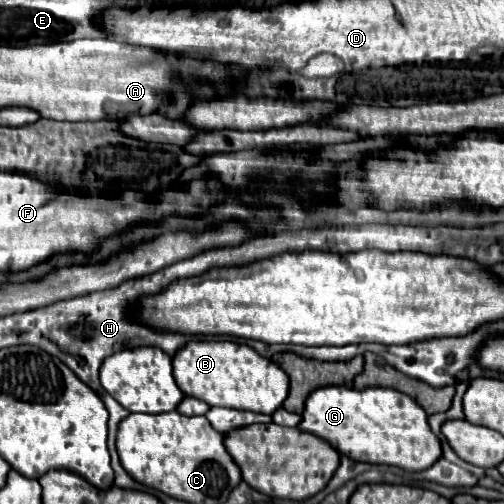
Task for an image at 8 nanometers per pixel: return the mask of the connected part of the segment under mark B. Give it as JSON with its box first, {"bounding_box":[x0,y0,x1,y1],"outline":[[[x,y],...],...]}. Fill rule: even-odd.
{"bounding_box":[172,341,288,415],"outline":[[[192,341],[172,357],[174,379],[184,395],[196,397],[210,407],[244,409],[272,415],[288,397],[288,375],[254,349],[230,341]]]}

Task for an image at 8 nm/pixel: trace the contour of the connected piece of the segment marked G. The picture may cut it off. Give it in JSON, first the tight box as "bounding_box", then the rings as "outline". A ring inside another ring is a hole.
{"bounding_box":[300,387,442,471],"outline":[[[324,387],[308,397],[302,413],[300,431],[308,431],[332,447],[338,453],[366,463],[396,465],[406,471],[424,471],[442,457],[442,445],[428,427],[428,415],[408,395],[394,389],[344,389]]]}

